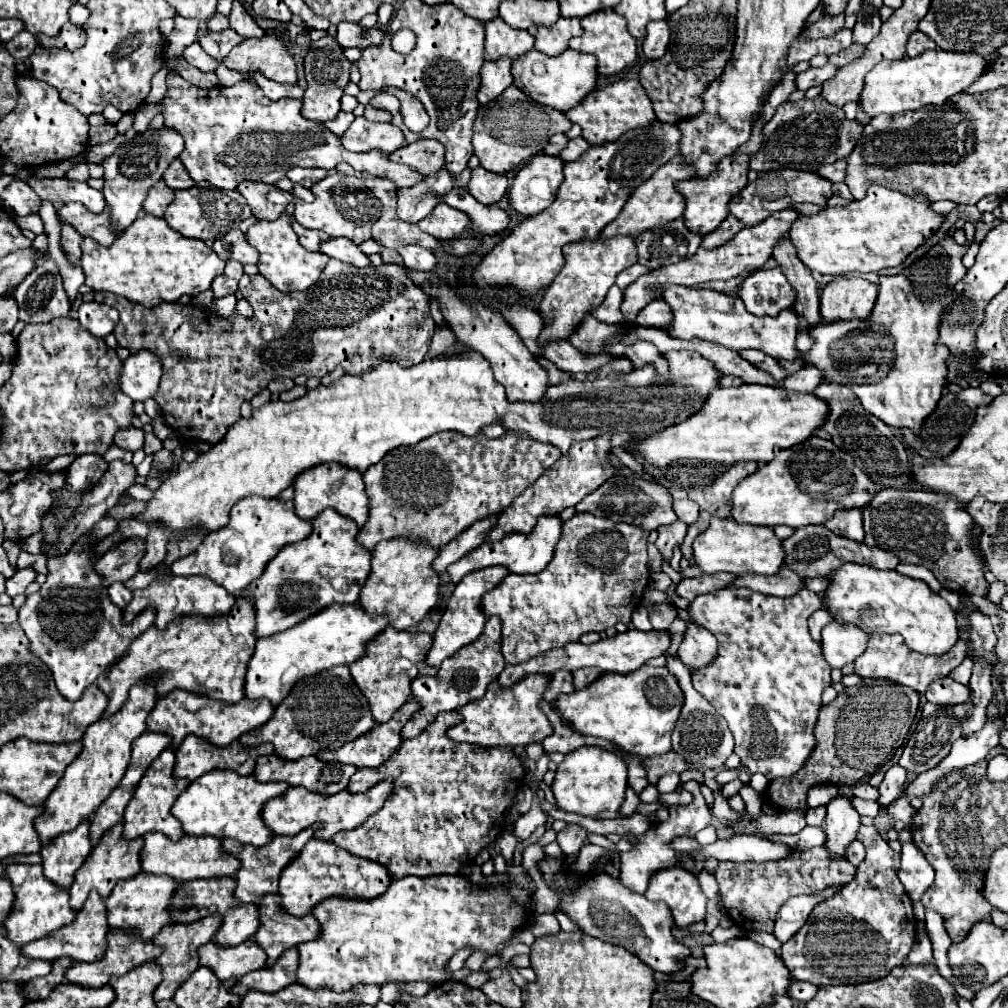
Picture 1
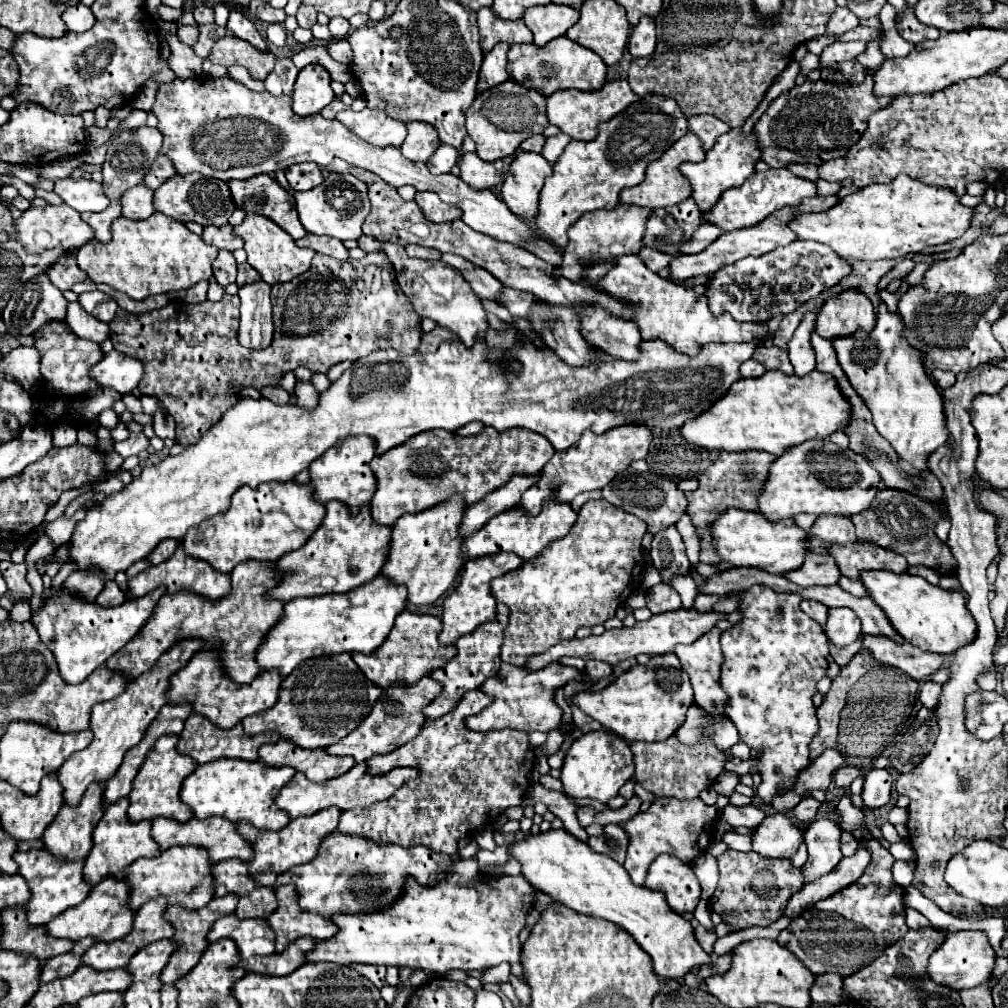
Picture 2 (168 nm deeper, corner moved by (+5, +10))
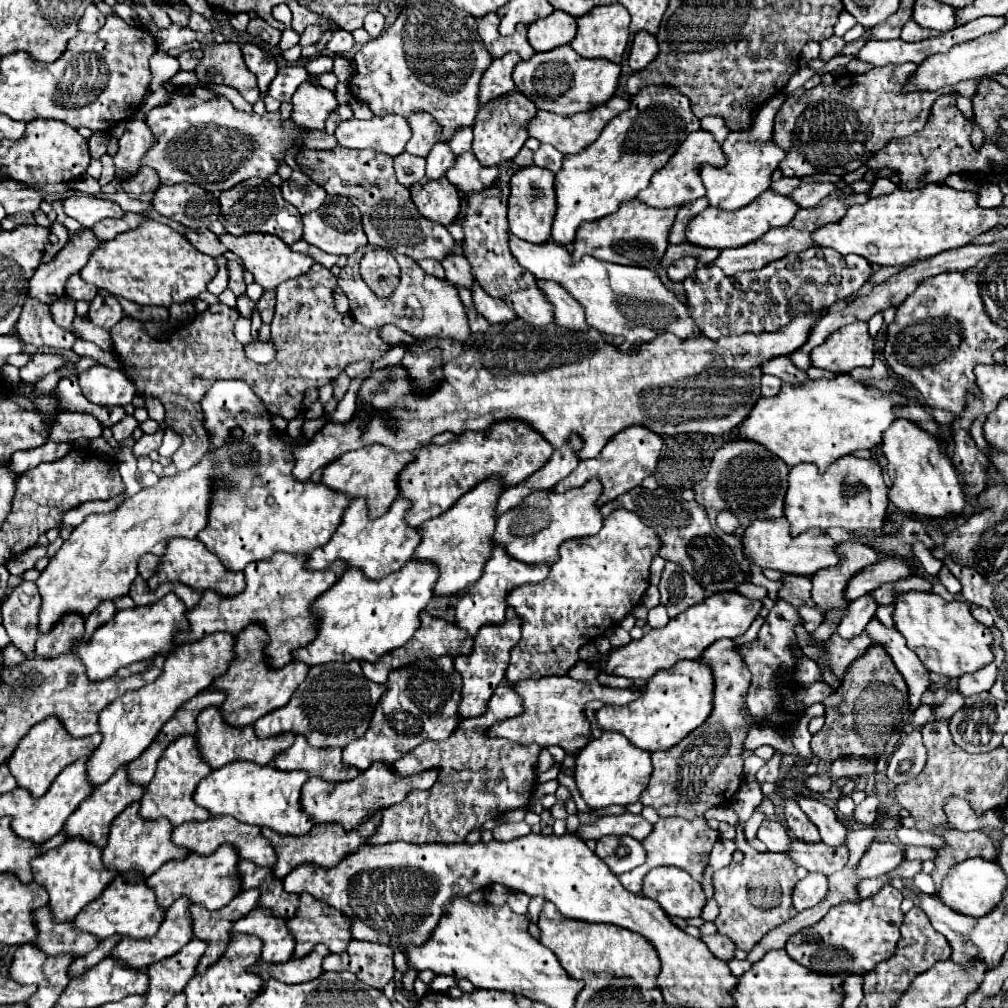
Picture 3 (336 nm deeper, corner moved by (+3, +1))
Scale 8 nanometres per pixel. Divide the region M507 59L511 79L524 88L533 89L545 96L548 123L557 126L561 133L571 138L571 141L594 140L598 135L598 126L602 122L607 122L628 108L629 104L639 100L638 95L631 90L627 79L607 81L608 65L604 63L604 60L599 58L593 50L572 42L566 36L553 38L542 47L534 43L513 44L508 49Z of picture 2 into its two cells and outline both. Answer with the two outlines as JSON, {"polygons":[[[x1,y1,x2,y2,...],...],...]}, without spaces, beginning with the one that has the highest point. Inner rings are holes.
{"polygons":[[[566,36,553,38,544,46,513,44,507,52,508,71,516,83,542,94,551,96,554,92,576,89,597,91,607,82,608,65,593,50,569,40]],[[627,79,607,81,600,90,581,91,576,89,554,92,551,96,545,96,546,119,548,123,557,126,560,132,571,138,571,141,588,142,598,135,598,126,602,122,612,119,628,105,638,101,639,97,634,93]]]}

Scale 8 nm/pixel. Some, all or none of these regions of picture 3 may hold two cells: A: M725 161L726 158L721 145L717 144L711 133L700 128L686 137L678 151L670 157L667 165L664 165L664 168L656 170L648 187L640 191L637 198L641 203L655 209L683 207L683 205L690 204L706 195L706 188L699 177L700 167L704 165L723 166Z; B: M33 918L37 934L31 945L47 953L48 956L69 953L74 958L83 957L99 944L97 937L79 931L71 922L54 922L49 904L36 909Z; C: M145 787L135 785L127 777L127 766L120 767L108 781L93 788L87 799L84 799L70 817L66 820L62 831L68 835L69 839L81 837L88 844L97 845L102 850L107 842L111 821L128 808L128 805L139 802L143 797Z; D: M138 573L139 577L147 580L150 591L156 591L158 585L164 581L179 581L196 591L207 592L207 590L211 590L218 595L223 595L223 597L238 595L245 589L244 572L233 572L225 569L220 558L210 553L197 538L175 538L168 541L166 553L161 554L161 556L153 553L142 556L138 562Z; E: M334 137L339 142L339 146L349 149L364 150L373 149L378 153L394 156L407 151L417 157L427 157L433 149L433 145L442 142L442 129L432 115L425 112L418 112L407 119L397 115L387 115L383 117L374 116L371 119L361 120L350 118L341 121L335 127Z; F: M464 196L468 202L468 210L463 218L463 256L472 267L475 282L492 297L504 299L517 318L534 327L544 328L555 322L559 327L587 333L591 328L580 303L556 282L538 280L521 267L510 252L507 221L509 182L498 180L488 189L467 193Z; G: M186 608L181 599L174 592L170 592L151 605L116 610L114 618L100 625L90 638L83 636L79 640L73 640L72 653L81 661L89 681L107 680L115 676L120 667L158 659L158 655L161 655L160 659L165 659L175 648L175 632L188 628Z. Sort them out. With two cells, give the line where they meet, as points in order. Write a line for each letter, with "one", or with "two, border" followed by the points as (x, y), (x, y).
A: one
B: one
C: one
D: two, border (161, 556), (161, 561), (156, 570), (147, 580)
E: two, border (407, 119), (410, 137), (405, 145), (405, 150)
F: two, border (539, 280), (537, 286), (552, 305), (552, 316), (555, 321)
G: one

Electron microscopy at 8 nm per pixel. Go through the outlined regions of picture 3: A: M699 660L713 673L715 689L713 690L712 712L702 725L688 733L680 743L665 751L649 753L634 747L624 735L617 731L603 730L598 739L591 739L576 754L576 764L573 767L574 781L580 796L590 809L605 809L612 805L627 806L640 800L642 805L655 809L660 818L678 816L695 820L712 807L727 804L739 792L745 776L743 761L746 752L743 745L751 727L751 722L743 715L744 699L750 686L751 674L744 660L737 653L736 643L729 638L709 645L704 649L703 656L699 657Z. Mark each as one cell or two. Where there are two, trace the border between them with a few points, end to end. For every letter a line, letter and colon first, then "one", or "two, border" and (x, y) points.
A: two, border (651, 753), (652, 770), (647, 785), (639, 796), (640, 799)

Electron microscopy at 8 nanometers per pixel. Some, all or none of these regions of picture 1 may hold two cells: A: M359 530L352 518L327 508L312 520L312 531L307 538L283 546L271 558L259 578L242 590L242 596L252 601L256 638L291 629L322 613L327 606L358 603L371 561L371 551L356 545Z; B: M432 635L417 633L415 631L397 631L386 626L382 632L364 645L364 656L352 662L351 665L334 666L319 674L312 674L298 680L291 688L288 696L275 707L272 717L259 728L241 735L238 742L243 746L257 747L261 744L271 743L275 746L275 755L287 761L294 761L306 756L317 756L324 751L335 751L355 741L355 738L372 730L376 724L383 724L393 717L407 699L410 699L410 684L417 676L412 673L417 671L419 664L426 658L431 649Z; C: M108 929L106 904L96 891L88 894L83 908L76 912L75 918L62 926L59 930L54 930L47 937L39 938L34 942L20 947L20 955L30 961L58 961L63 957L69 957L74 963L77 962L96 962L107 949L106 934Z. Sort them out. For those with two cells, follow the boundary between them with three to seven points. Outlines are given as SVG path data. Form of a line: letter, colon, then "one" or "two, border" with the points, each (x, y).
A: one
B: two, border (348, 665), (350, 676), (365, 699), (366, 707), (375, 724)
C: one

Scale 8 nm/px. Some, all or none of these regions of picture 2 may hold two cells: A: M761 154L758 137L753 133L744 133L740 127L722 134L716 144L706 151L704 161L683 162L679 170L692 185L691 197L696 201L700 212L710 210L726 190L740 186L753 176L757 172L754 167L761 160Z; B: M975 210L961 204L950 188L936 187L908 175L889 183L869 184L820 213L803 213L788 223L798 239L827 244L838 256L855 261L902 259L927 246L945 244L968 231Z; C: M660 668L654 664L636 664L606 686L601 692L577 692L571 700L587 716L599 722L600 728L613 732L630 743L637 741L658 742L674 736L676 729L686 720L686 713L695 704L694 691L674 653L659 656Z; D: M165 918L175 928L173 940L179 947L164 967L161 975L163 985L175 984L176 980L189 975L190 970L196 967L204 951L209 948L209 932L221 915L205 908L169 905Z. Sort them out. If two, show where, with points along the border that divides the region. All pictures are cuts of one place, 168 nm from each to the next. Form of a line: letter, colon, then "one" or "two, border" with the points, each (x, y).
A: one
B: one
C: one
D: one

